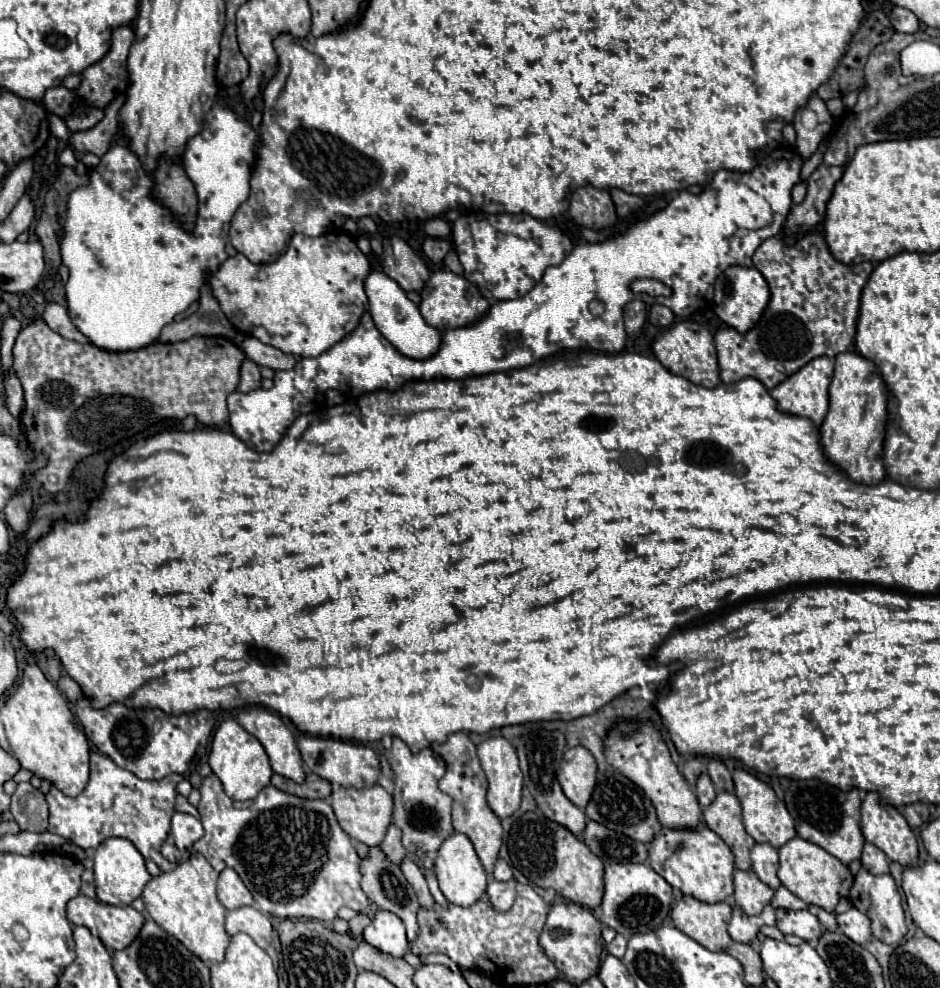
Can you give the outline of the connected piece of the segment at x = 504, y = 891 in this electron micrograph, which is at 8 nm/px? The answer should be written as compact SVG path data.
M491 880L487 884L487 900L489 904L493 906L495 912L507 912L511 906L513 906L513 900L515 900L515 880L511 882L497 882L497 880Z

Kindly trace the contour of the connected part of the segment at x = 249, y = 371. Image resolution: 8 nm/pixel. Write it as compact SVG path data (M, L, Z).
M245 360L243 362L243 368L241 368L243 372L243 384L239 382L239 386L237 386L237 390L239 392L243 392L243 394L247 394L247 392L251 392L251 390L257 390L257 388L261 388L261 372L259 372L259 366L255 364L255 362L251 362L251 360Z

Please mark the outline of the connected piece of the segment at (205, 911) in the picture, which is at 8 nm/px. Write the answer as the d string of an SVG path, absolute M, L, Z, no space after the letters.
M193 852L191 858L175 870L151 878L141 894L149 916L205 964L223 962L231 940L225 932L225 908L215 894L217 876L219 874L215 874L211 864L199 852Z

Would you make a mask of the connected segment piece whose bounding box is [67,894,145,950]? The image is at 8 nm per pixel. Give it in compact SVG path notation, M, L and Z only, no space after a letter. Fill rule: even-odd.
M75 896L67 904L67 918L75 926L87 926L93 936L99 936L107 950L125 950L141 932L141 926L145 924L145 918L141 912L137 912L133 906L107 906L87 896Z

